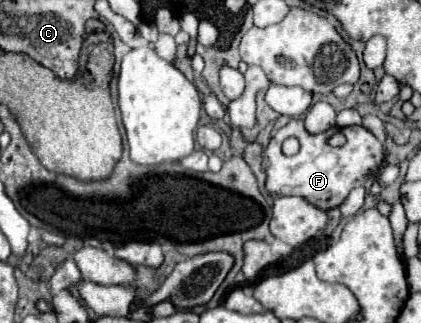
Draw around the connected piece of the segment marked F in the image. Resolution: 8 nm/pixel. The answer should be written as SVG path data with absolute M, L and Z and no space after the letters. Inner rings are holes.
M292 119L286 127L280 127L276 135L270 139L270 143L262 151L262 159L266 163L266 183L264 189L272 197L278 195L298 195L306 199L308 203L314 203L314 207L330 211L334 207L340 207L342 201L348 197L348 193L358 185L364 183L370 175L370 171L376 169L378 161L382 159L382 143L362 125L346 127L346 145L344 147L330 147L326 141L332 133L336 133L338 127L330 127L324 133L312 135L306 131L302 119ZM286 137L300 139L300 153L294 157L286 157L282 153L282 141Z

